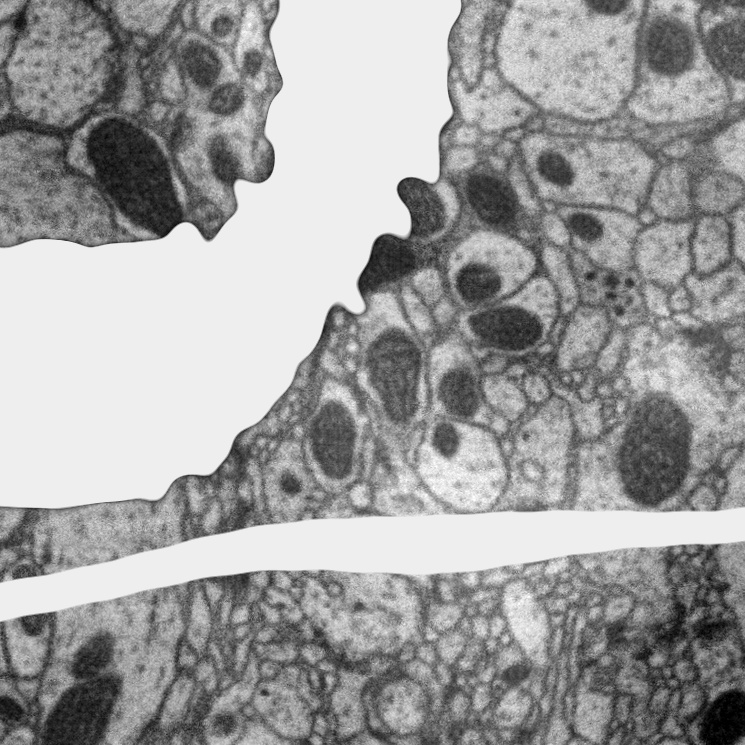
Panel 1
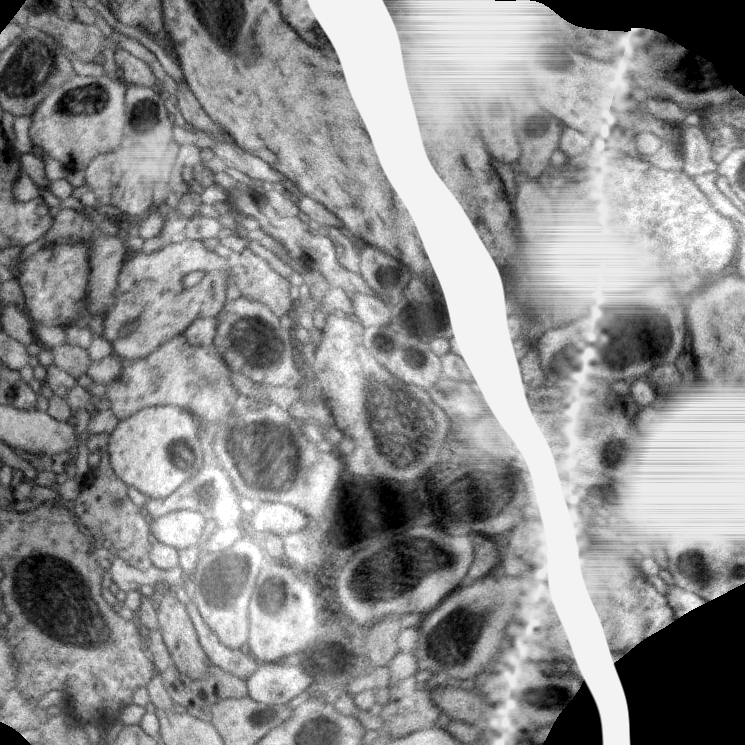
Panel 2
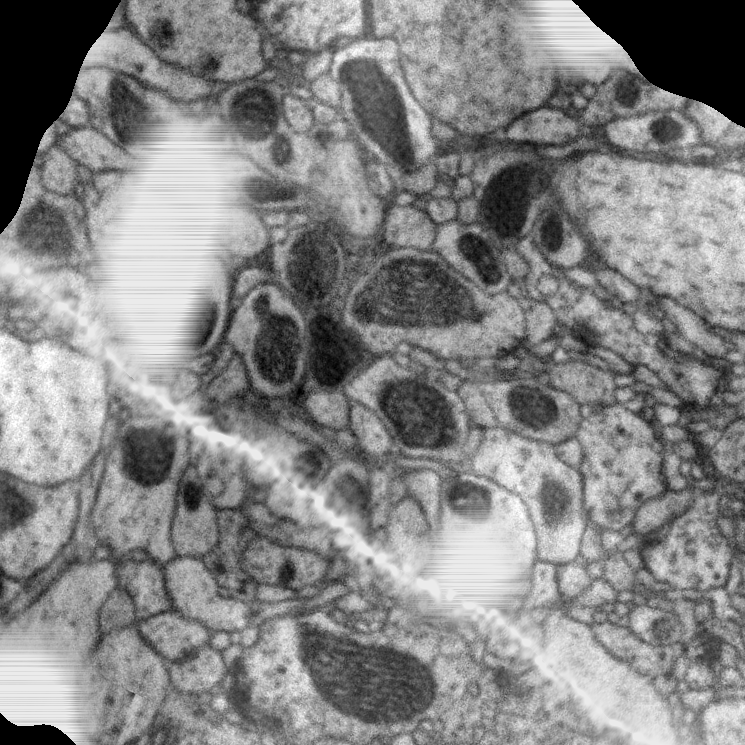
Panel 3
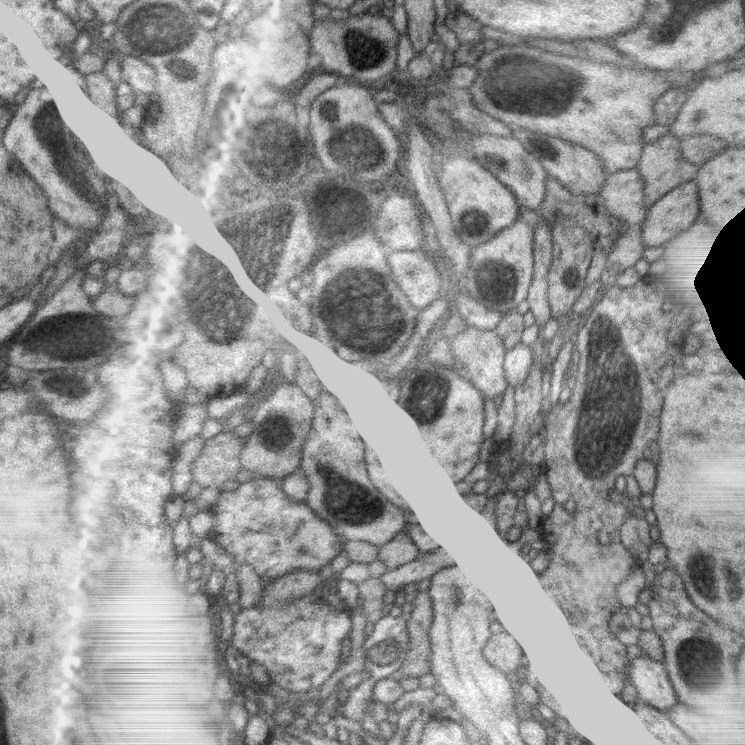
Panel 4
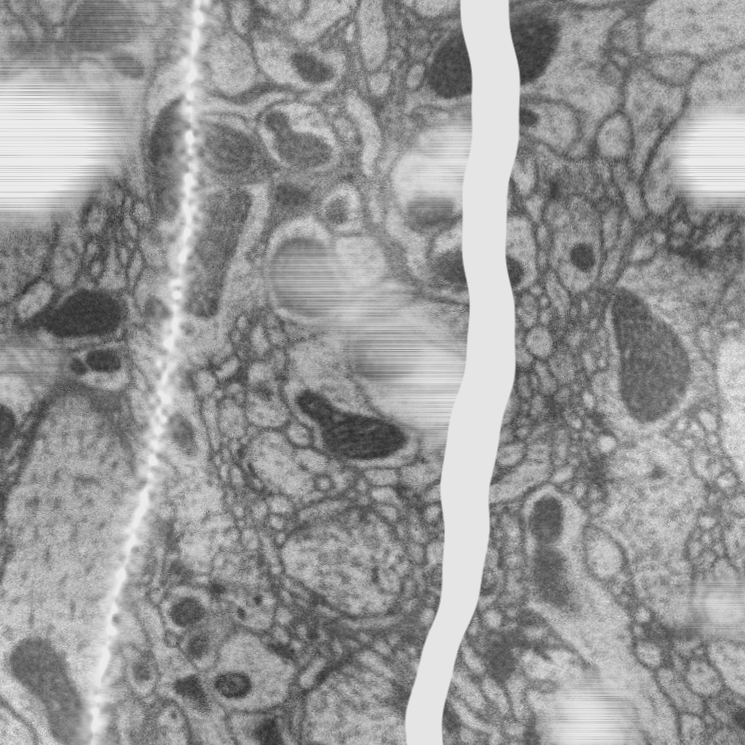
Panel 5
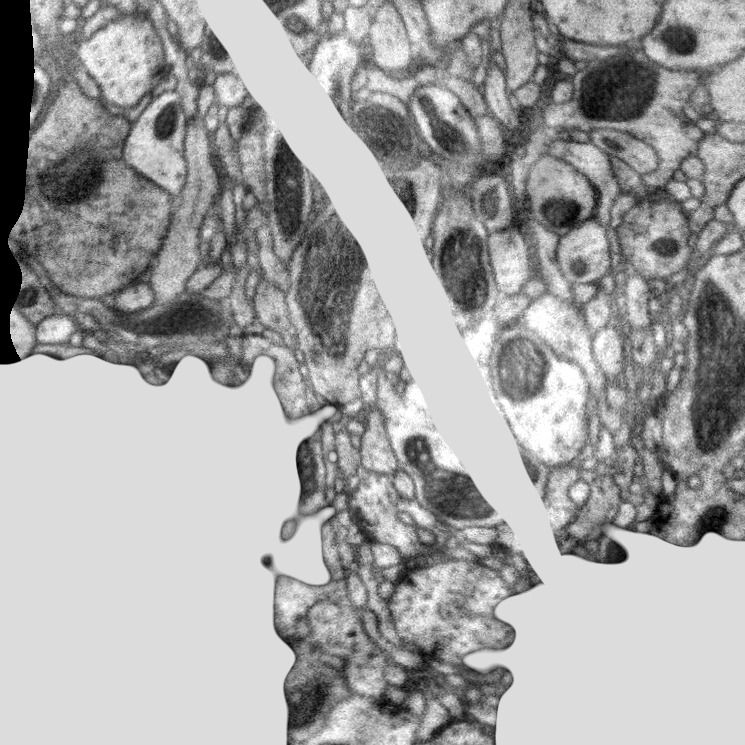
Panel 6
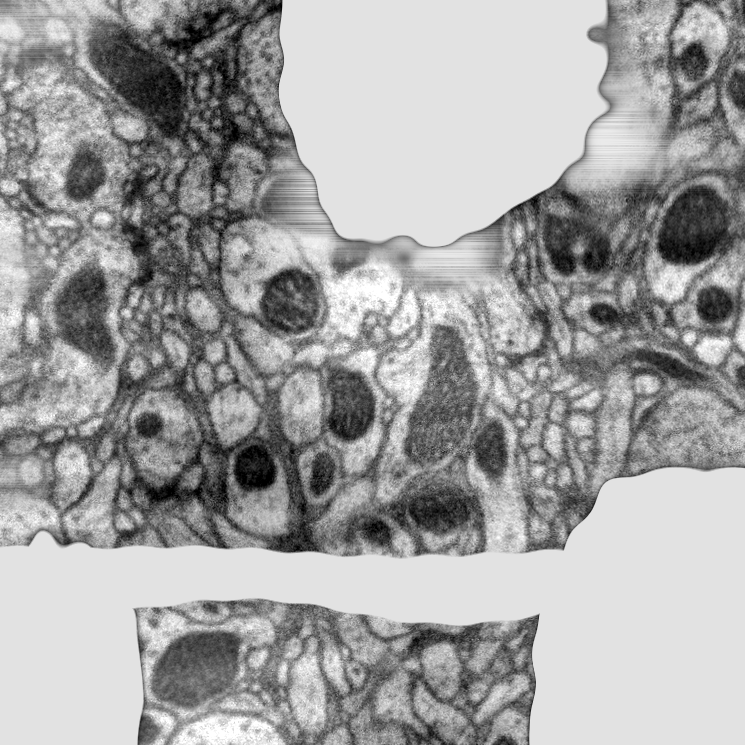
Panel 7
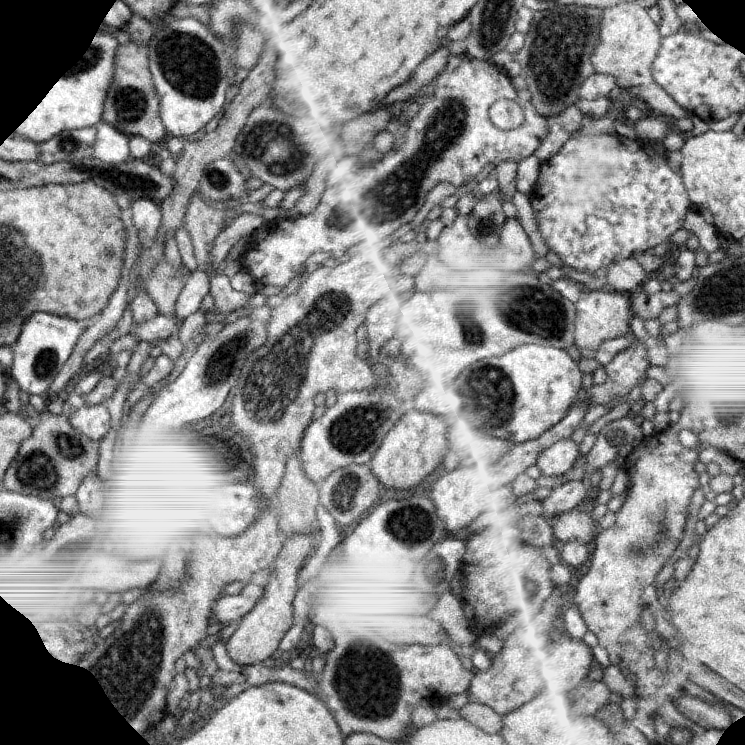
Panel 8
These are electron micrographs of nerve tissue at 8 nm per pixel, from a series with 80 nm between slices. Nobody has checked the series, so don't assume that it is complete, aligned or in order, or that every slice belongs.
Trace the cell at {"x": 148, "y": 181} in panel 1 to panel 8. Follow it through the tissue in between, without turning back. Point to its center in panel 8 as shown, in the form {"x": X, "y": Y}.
{"x": 46, "y": 341}

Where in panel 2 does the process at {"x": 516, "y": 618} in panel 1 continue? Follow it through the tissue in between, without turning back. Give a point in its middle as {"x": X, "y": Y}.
{"x": 36, "y": 433}

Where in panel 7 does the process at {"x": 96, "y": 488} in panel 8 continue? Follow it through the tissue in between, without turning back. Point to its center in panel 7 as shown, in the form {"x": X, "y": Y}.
{"x": 507, "y": 690}

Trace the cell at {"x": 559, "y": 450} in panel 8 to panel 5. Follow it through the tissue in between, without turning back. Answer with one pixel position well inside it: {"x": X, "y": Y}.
{"x": 541, "y": 342}

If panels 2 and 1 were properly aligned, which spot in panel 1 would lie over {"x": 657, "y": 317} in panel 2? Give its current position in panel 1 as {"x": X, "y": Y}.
{"x": 96, "y": 143}

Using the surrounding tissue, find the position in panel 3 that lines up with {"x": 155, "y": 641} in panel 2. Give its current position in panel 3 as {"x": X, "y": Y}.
{"x": 296, "y": 598}

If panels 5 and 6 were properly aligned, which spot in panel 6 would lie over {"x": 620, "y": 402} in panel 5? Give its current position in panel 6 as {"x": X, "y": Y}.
{"x": 686, "y": 430}

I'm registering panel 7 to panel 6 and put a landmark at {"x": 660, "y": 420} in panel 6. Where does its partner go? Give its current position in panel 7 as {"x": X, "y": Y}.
{"x": 142, "y": 268}

